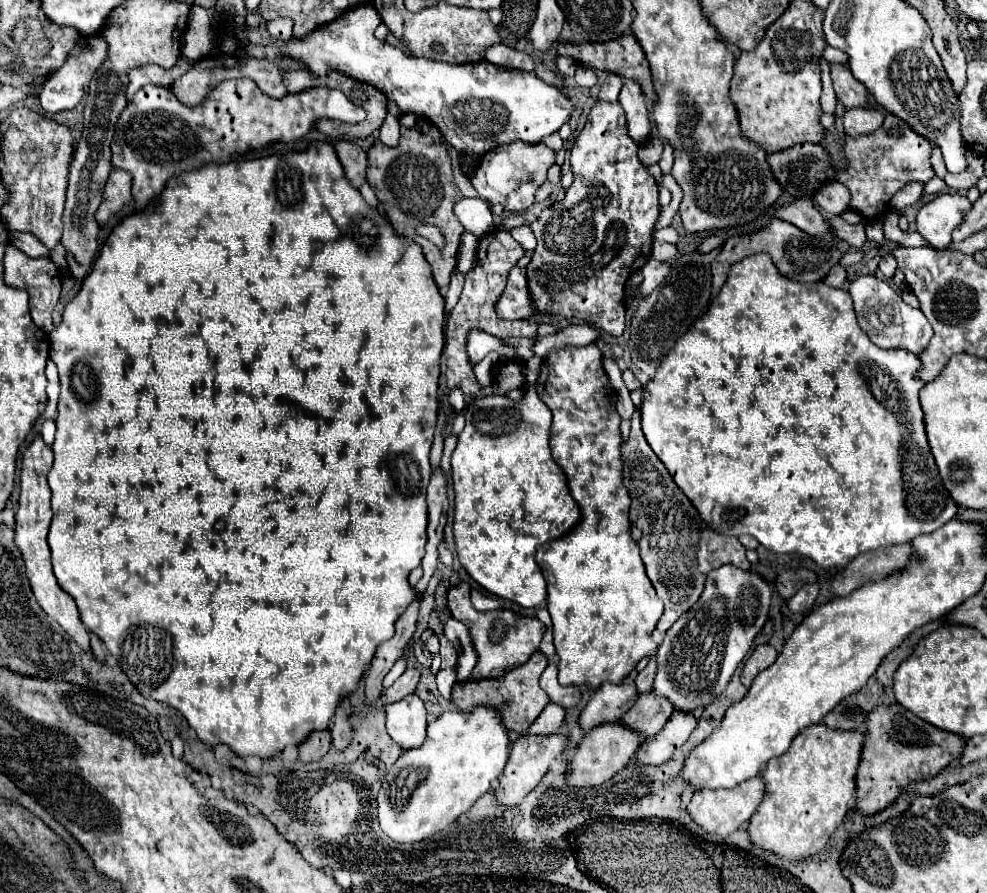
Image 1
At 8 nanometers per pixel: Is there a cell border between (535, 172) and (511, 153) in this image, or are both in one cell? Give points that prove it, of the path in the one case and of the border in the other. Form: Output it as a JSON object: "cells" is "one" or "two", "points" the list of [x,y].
{"cells":"one","points":[[527,158]]}

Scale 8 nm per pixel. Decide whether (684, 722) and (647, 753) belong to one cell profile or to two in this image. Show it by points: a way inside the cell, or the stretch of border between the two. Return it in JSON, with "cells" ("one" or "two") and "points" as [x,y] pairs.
{"cells":"one","points":[[668,739]]}

